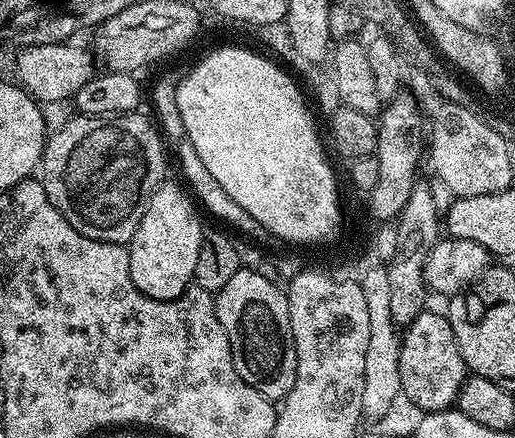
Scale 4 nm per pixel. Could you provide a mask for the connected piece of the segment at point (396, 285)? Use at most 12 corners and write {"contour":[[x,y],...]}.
{"contour":[[410,193],[387,264],[390,316],[403,329],[425,310],[424,270],[442,238],[435,194]]}

